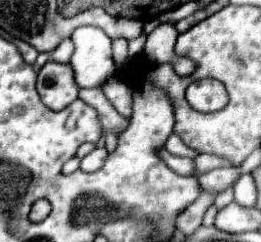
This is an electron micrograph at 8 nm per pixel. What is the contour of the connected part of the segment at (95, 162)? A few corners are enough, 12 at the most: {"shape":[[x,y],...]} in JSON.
{"shape":[[97,147],[81,159],[83,171],[97,171],[107,159],[107,149]]}

